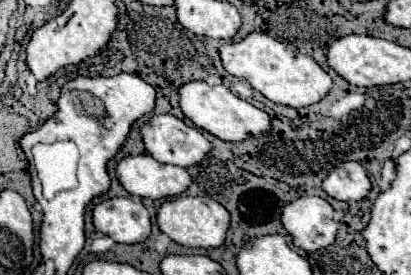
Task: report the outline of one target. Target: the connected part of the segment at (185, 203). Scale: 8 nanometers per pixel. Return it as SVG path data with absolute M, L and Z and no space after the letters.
M180 196L166 200L156 214L158 228L168 234L174 242L188 246L188 248L216 248L224 242L226 230L230 224L228 210L218 204L216 200L204 196L204 198L192 198L192 196Z

